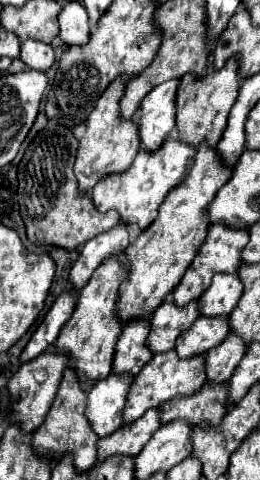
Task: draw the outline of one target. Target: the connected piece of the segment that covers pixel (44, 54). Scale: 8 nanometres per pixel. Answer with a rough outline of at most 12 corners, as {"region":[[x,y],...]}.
{"region":[[27,39],[21,59],[29,69],[47,71],[55,63],[51,45]]}

